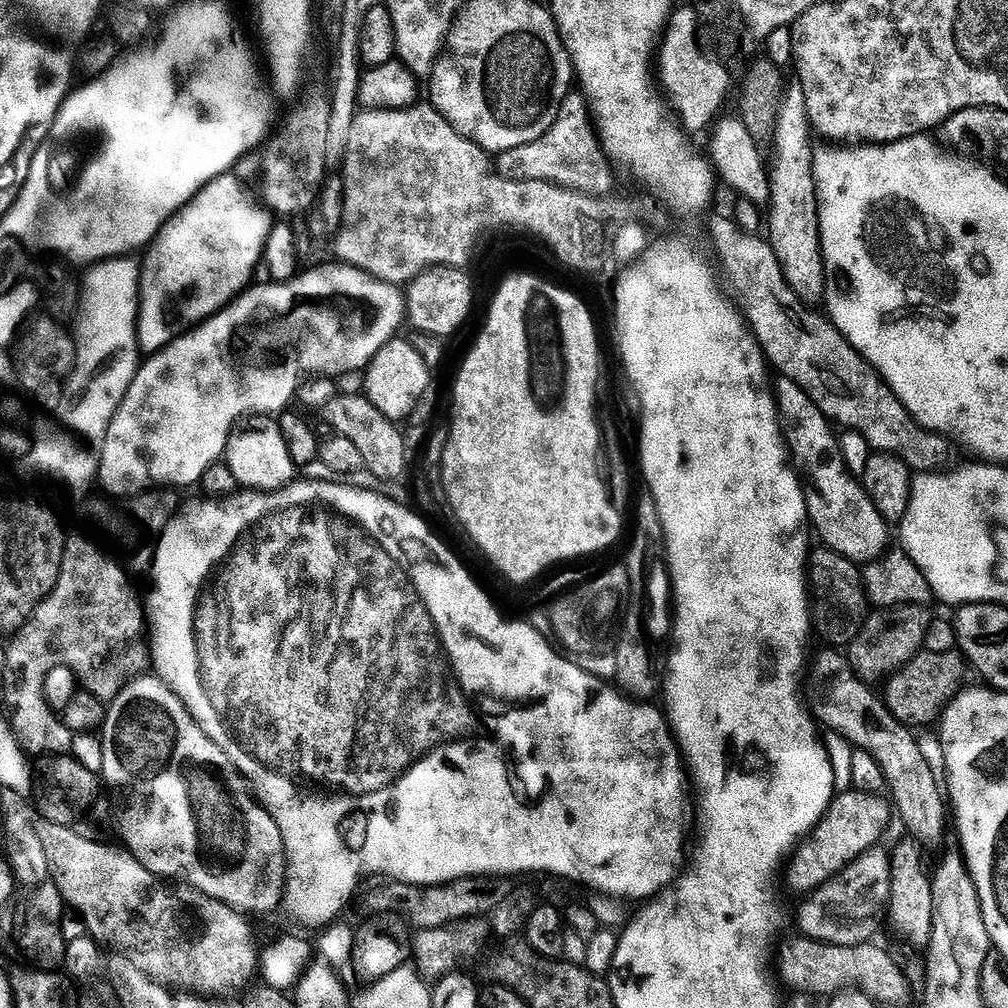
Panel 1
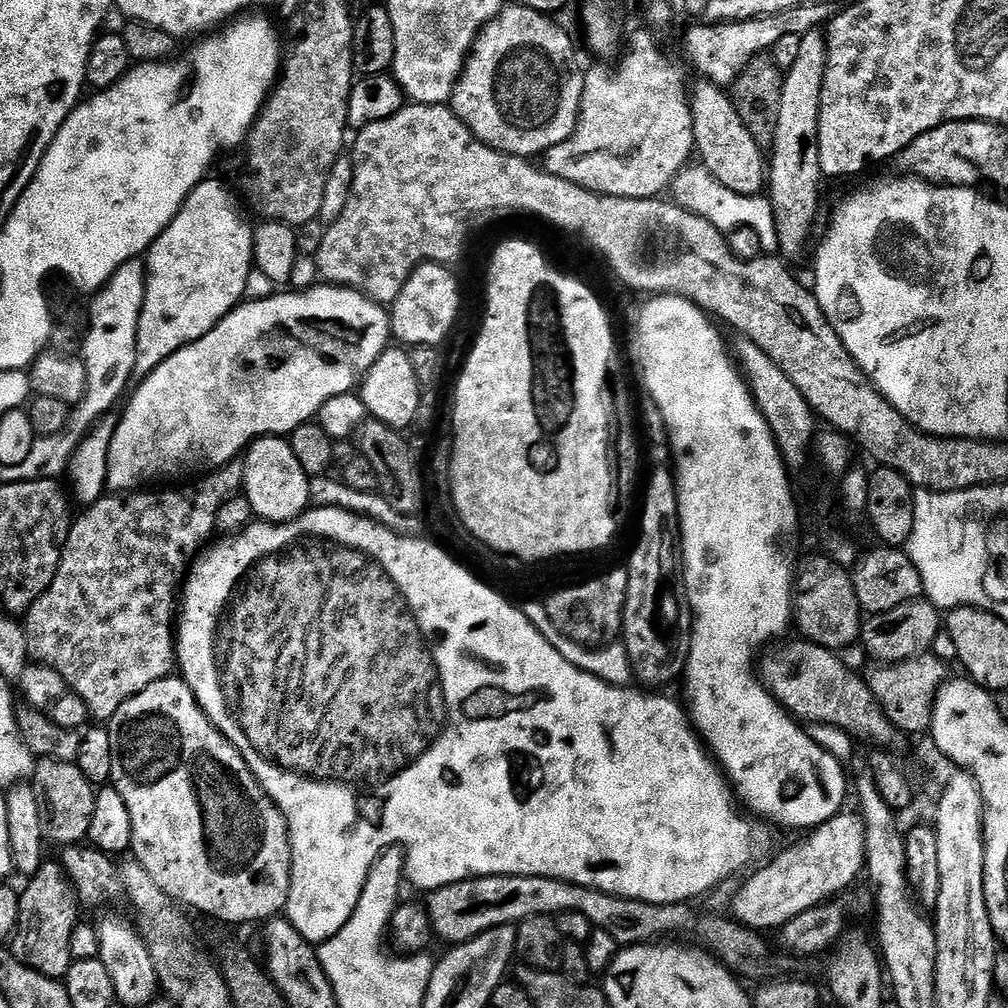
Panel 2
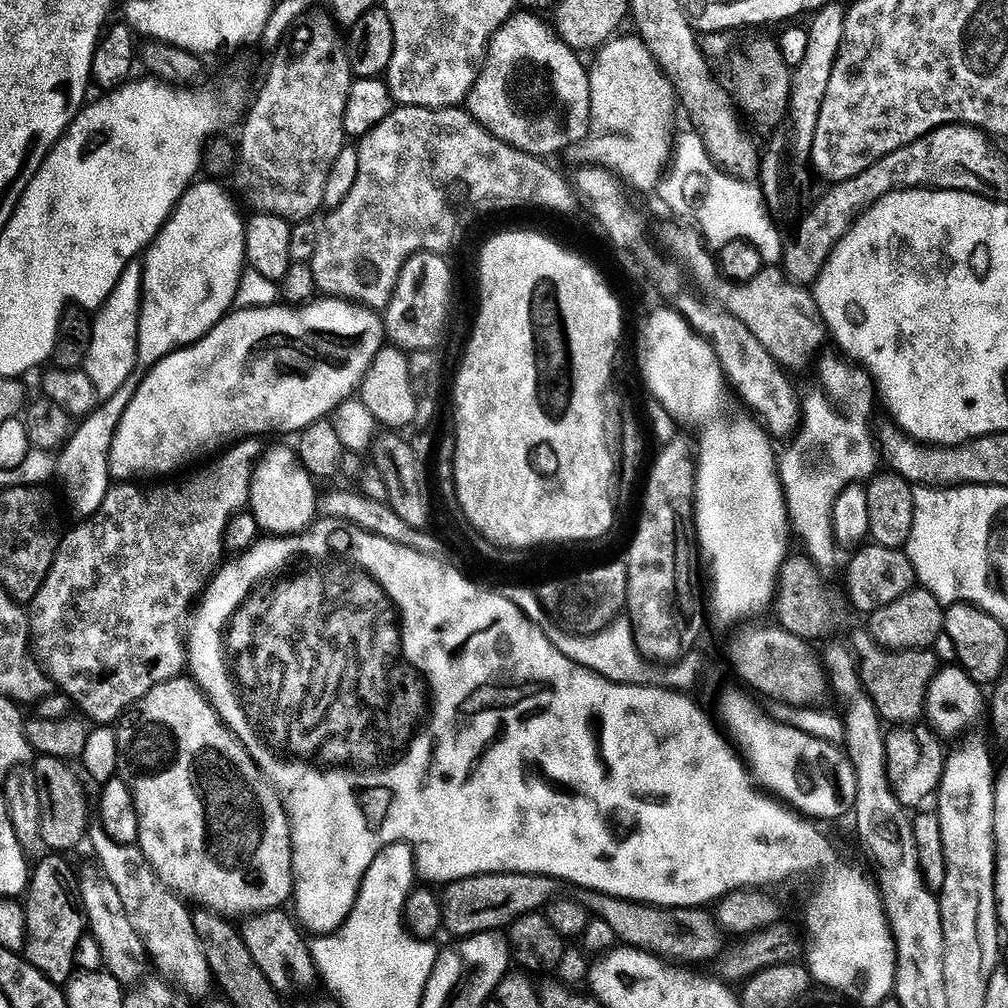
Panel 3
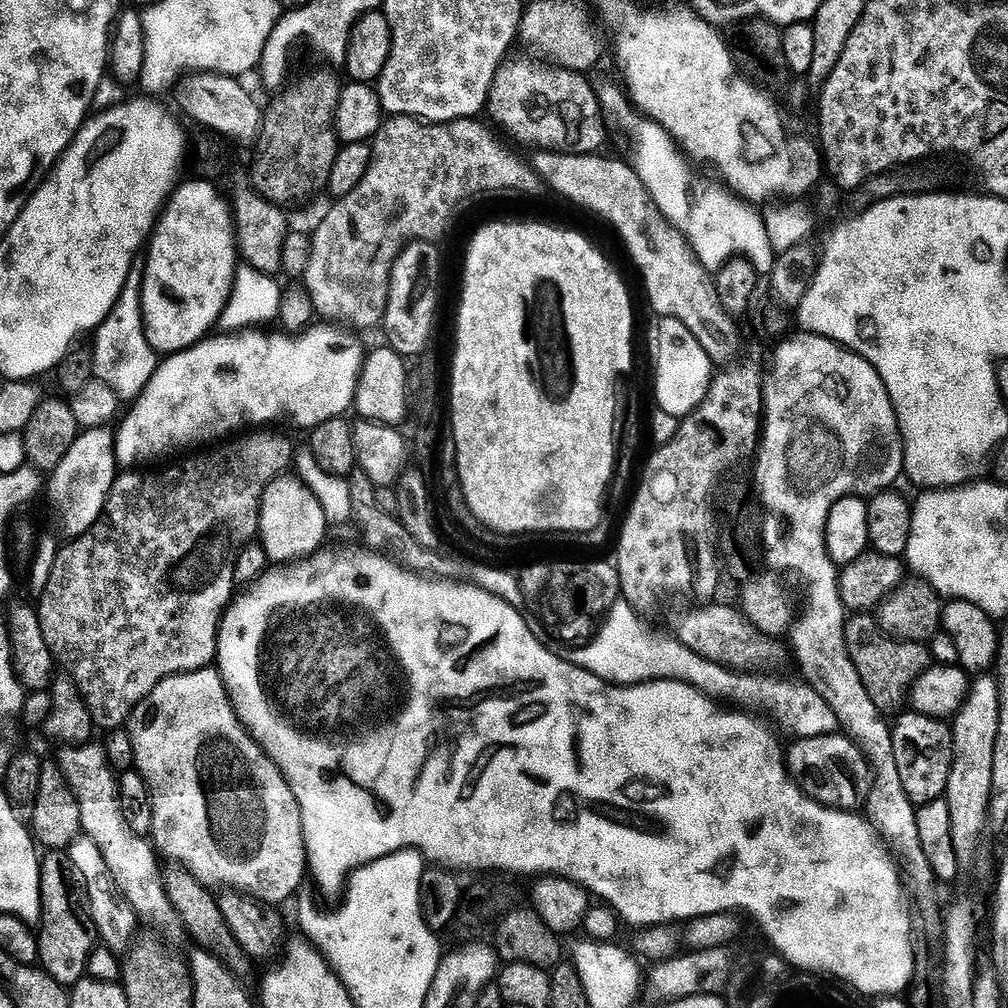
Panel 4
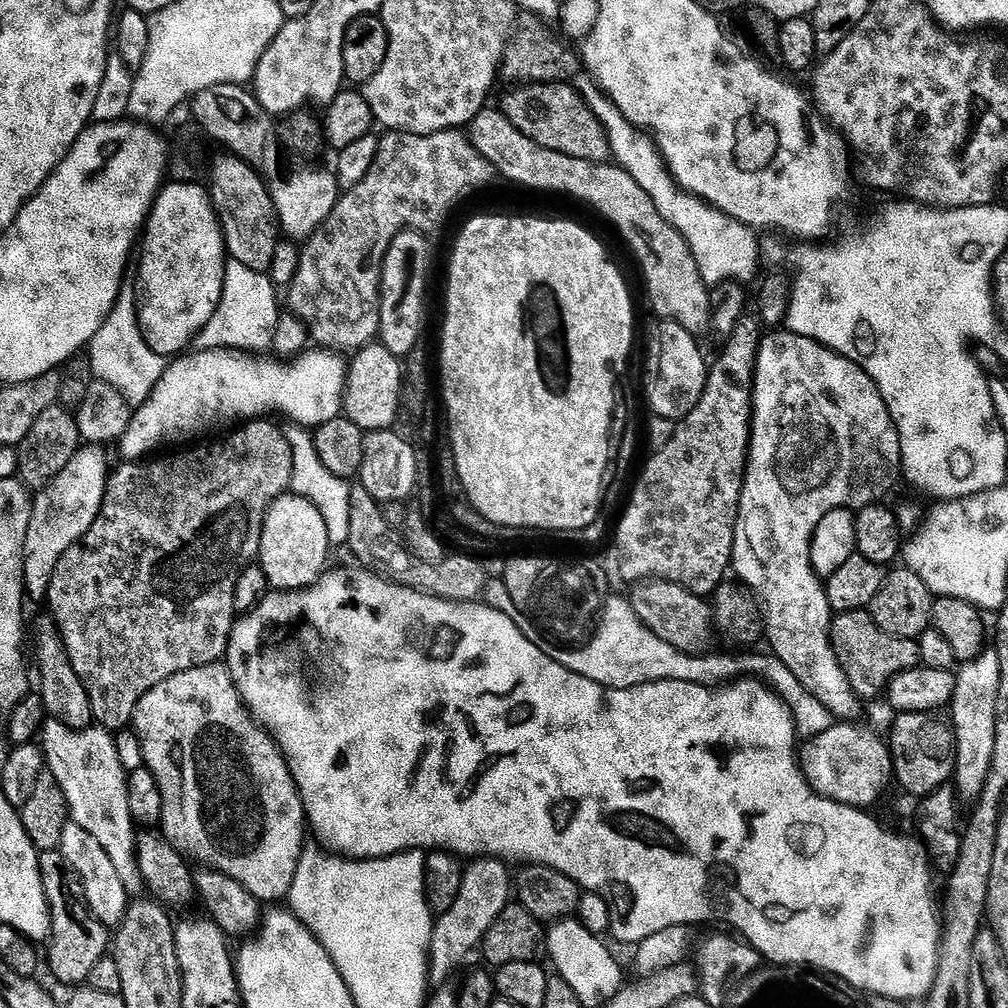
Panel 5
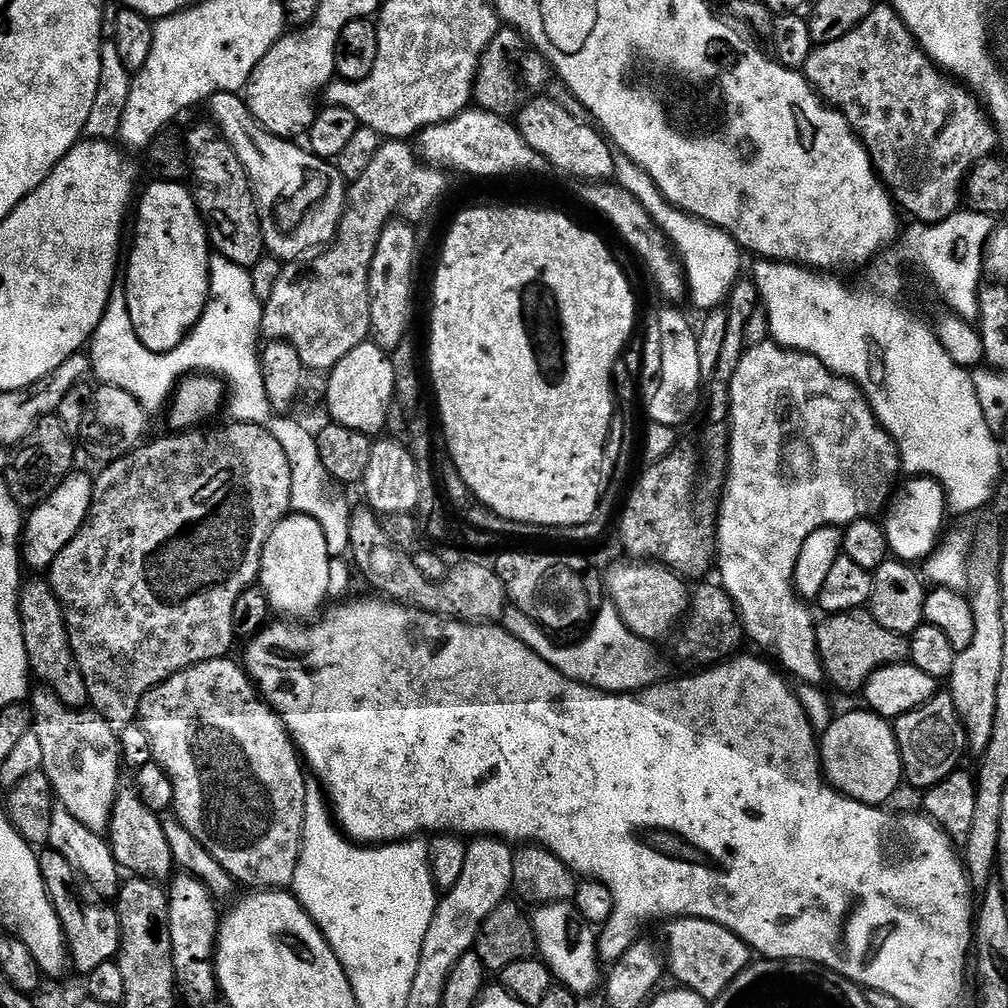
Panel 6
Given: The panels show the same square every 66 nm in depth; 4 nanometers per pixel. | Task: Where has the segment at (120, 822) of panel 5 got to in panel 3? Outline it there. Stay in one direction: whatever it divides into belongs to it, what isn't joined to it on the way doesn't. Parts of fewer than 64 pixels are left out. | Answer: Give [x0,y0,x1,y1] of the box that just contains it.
[88,826,214,1002]

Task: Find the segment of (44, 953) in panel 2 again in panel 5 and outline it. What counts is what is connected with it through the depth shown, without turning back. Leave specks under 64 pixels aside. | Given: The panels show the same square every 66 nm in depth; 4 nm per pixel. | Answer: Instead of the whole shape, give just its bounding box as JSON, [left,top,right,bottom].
[40,850,110,985]

